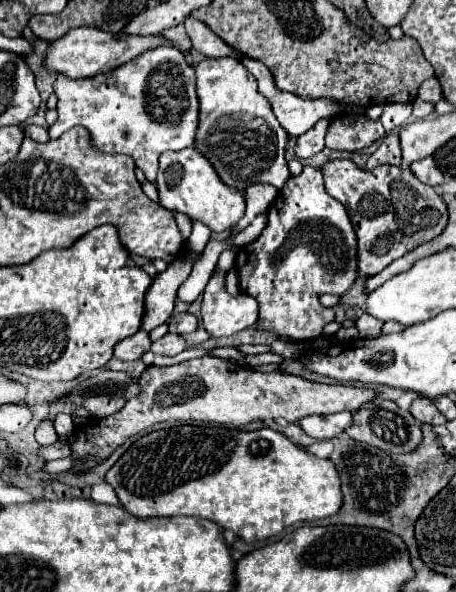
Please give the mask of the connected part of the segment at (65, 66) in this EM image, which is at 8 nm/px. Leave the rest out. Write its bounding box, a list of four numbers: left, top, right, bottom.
[45,27,171,79]

